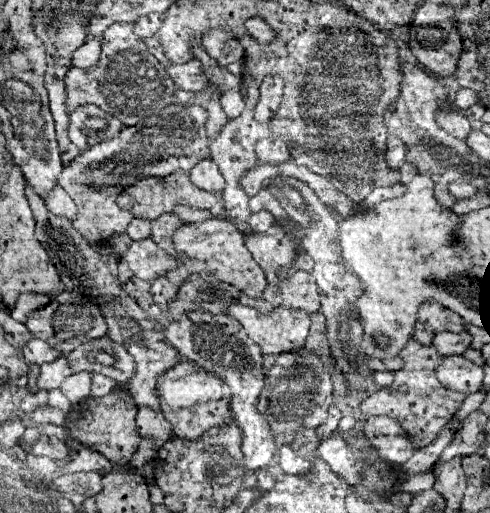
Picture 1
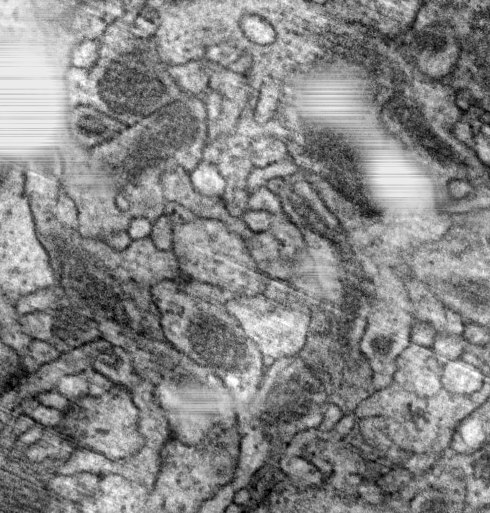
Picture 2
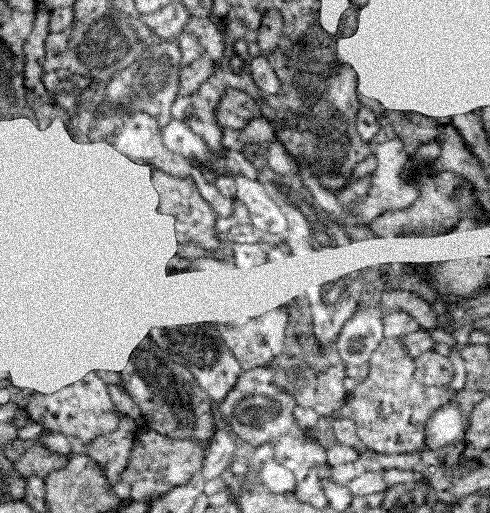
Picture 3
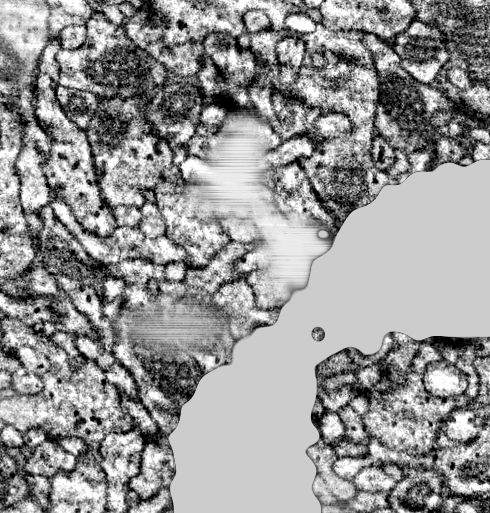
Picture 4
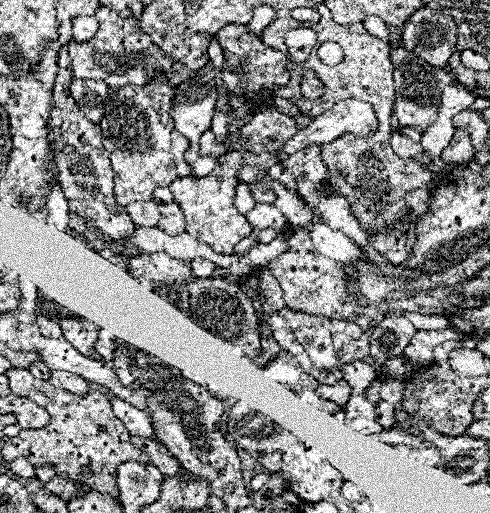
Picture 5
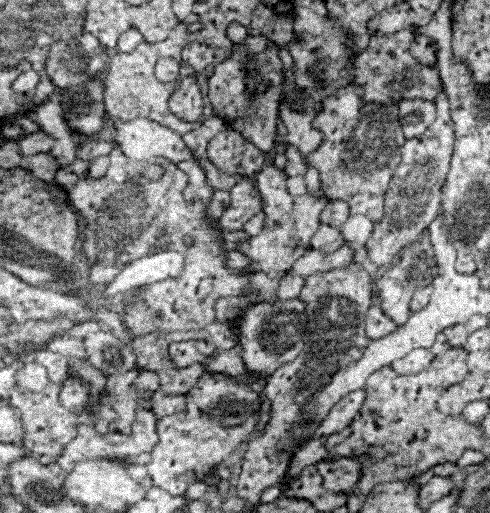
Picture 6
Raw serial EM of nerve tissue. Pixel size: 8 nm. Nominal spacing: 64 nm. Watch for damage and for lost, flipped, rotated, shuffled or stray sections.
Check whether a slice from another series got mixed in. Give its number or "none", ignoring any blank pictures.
none

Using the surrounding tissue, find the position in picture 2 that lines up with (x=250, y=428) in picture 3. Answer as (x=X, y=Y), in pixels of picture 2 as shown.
(x=276, y=428)

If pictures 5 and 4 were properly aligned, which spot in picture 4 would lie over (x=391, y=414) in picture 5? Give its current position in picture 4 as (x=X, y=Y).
(x=360, y=431)

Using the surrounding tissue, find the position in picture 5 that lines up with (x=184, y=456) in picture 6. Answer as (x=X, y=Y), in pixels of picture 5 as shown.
(x=299, y=467)

